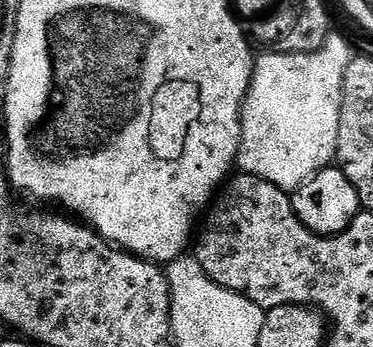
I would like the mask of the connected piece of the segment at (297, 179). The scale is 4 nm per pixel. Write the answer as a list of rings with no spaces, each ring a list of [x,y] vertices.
[[[332,34],[315,52],[283,52],[275,50],[267,56],[259,55],[254,65],[254,77],[250,83],[250,93],[246,95],[246,101],[242,103],[242,141],[236,161],[237,167],[247,176],[264,178],[272,182],[272,186],[282,188],[288,194],[293,194],[306,183],[310,177],[315,176],[320,170],[331,167],[335,163],[338,154],[338,135],[340,134],[340,110],[342,109],[342,87],[344,86],[344,74],[348,70],[352,59],[350,44],[344,37]]]

